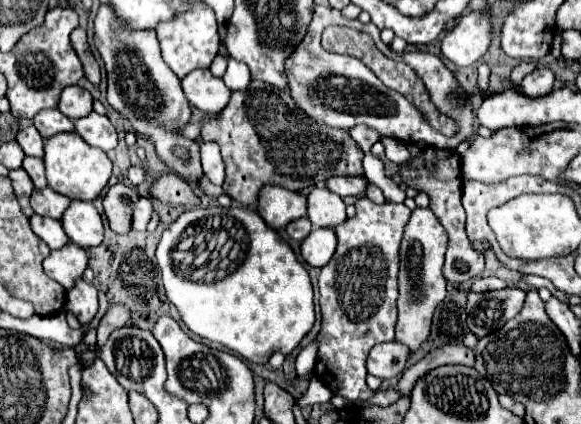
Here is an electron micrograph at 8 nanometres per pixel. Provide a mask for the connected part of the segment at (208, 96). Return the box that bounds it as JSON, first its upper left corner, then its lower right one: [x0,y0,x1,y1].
[183,70,231,114]

